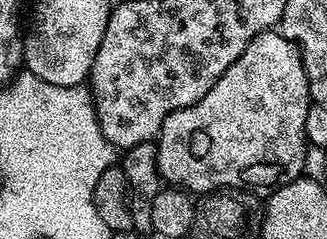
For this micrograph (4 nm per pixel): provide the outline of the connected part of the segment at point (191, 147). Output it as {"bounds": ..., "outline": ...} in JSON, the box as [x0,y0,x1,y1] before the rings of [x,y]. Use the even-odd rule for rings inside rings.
{"bounds":[155,31,310,195],"outline":[[[279,31],[258,33],[256,38],[246,47],[246,51],[242,51],[242,55],[238,55],[238,59],[220,76],[218,83],[214,83],[214,87],[210,87],[210,91],[206,91],[206,95],[201,101],[185,109],[174,111],[164,120],[164,126],[160,128],[159,138],[155,142],[160,176],[169,186],[183,189],[192,195],[197,195],[196,193],[207,195],[227,188],[248,191],[261,191],[260,189],[265,189],[265,191],[271,191],[281,185],[296,181],[305,172],[304,160],[307,159],[308,152],[310,152],[308,138],[304,135],[306,111],[309,104],[308,80],[304,70],[304,61],[300,57],[300,46],[295,41],[286,39]]]}

